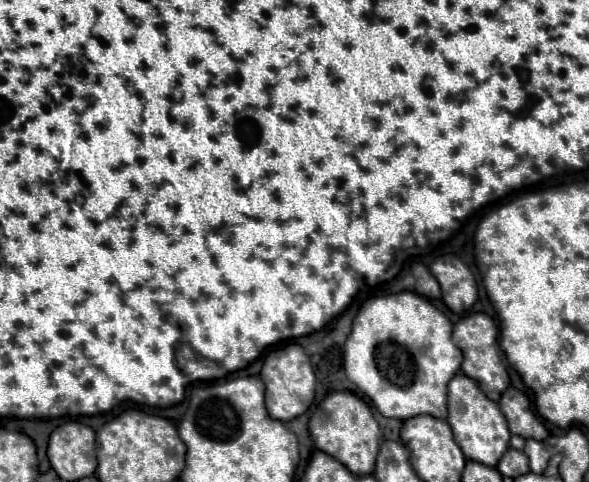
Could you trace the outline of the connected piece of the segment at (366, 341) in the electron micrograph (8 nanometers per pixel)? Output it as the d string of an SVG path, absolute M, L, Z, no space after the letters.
M399 292L399 294L389 294L389 296L371 298L371 300L367 300L367 302L361 306L359 314L355 316L355 320L353 320L353 332L349 334L349 338L347 338L347 342L345 342L345 374L347 374L347 378L349 378L365 396L371 398L371 402L375 404L375 408L377 408L383 416L387 416L387 418L407 420L407 418L413 418L413 416L419 416L419 414L423 414L423 416L433 416L433 418L445 418L445 416L447 416L447 408L445 408L447 382L449 382L449 380L459 372L459 368L461 368L461 350L453 344L453 340L451 340L451 330L453 330L453 326L451 326L449 318L447 318L441 310L437 310L427 298L423 298L423 296L419 296L419 294Z

